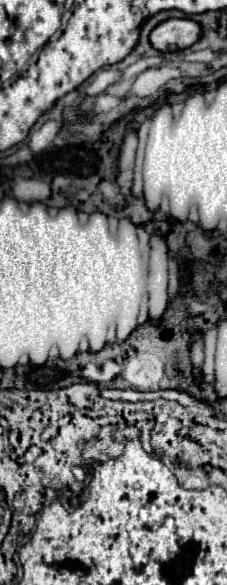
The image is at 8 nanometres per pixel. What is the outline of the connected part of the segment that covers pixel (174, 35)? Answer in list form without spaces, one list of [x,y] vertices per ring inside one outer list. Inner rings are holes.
[[[169,18],[153,28],[149,42],[159,52],[177,52],[189,48],[201,36],[201,26],[187,18]]]

